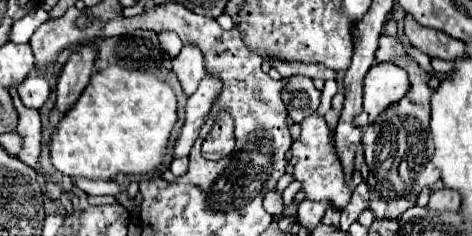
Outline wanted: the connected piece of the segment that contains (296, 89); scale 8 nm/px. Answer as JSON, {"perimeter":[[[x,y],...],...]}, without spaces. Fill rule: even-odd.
{"perimeter":[[[292,76],[288,86],[282,90],[282,100],[292,122],[300,124],[302,118],[308,118],[312,112],[316,112],[320,104],[320,92],[310,78]]]}

